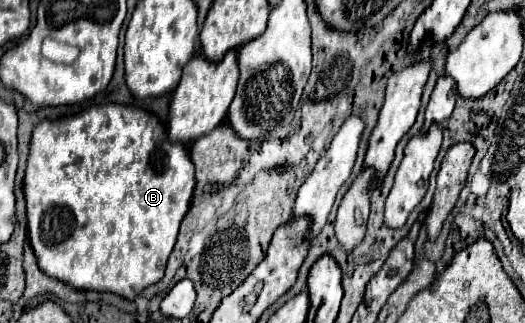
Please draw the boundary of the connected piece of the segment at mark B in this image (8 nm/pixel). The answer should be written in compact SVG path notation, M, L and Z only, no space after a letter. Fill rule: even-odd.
M105 104L105 106L91 106L87 112L71 116L71 118L41 120L33 128L27 170L25 170L25 186L23 186L25 202L27 202L27 236L29 236L31 248L37 256L39 268L47 276L59 278L61 282L67 282L75 290L113 292L125 300L135 300L135 296L141 294L147 286L157 284L163 278L167 258L169 258L169 254L175 246L175 240L177 240L179 224L189 210L193 188L195 188L195 168L193 168L193 162L191 162L185 146L169 142L165 128L147 110L141 110L135 106L125 106L125 104Z

